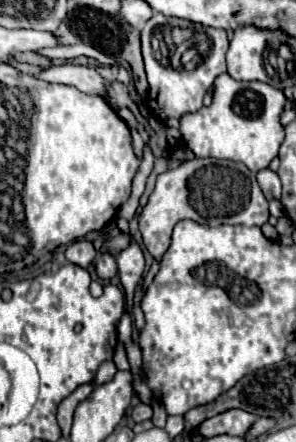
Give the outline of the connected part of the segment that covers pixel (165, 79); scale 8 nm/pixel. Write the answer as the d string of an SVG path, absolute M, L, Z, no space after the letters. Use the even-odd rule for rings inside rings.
M151 20L145 24L145 28L141 30L141 50L143 50L143 60L145 60L145 72L147 72L147 80L149 80L149 108L161 118L179 118L183 116L183 112L195 112L203 106L203 96L207 94L207 90L211 88L215 76L223 74L225 68L225 52L229 48L229 40L227 40L227 32L221 28L203 28L203 32L209 38L209 52L201 54L201 62L197 64L197 68L193 70L173 70L173 68L165 68L161 66L151 50Z

